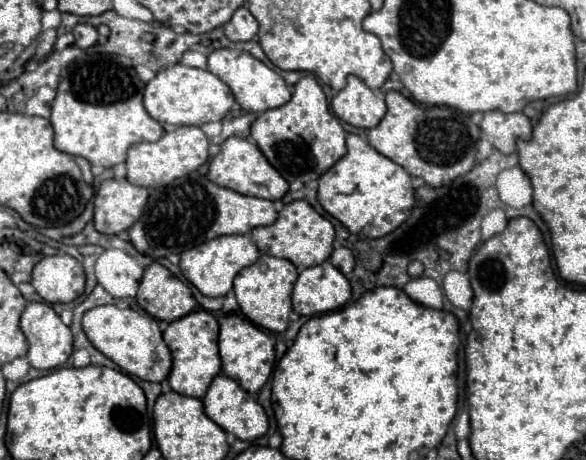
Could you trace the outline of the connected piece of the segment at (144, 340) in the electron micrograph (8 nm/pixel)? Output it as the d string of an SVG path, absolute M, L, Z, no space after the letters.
M100 305L84 313L82 327L90 343L128 375L136 375L144 381L156 381L156 383L168 377L172 369L172 355L162 339L158 321L148 313L140 313L134 309L120 309L116 305Z

